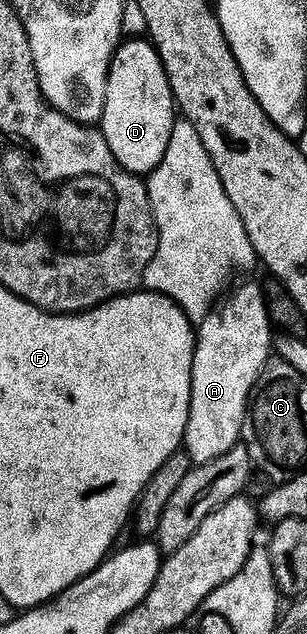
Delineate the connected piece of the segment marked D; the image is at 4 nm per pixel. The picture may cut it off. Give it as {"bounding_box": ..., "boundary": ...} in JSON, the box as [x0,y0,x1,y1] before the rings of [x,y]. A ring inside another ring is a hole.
{"bounding_box":[100,37,176,176],"boundary":[[[127,37],[119,41],[108,68],[108,84],[104,92],[104,112],[100,129],[104,140],[108,140],[108,148],[112,148],[112,156],[129,174],[145,176],[164,160],[164,148],[168,148],[168,136],[172,136],[172,128],[176,121],[176,103],[174,93],[168,84],[168,76],[164,64],[160,60],[154,43],[145,37]]]}

